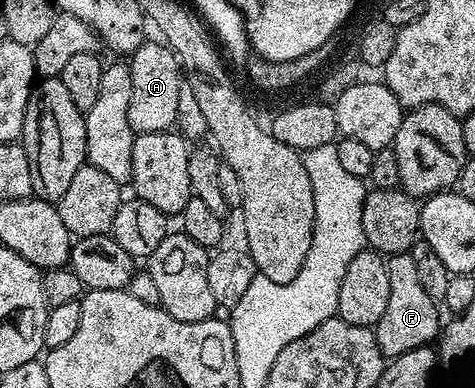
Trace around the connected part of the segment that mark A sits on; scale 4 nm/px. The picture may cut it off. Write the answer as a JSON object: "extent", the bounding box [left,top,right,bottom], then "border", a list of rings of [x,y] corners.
{"extent":[128,42,184,135],"border":[[[165,42],[142,44],[129,56],[132,73],[132,101],[128,105],[128,125],[135,135],[169,131],[178,122],[176,104],[180,98],[180,85],[184,81],[184,72],[174,50]]]}

